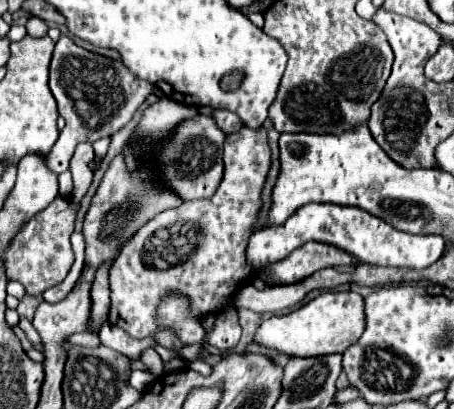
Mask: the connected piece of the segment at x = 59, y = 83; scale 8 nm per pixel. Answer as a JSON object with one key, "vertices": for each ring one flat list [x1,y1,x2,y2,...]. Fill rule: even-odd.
{"vertices":[[61,36,55,44,49,86,57,100,59,114,67,122,67,126,59,134,59,140,55,142,55,146,47,156,49,168,55,174,61,174,69,168,69,160,79,142,85,142,85,140,95,142,101,138,101,134,113,136,117,130,121,130,121,126,125,126,133,118,135,110,153,92,151,82,133,78,133,74,129,74,129,70,125,70,121,62,113,62,105,56,79,48,69,36],[83,124,101,124,101,134,95,134,95,130,89,130,89,136,87,136,87,128]]}

